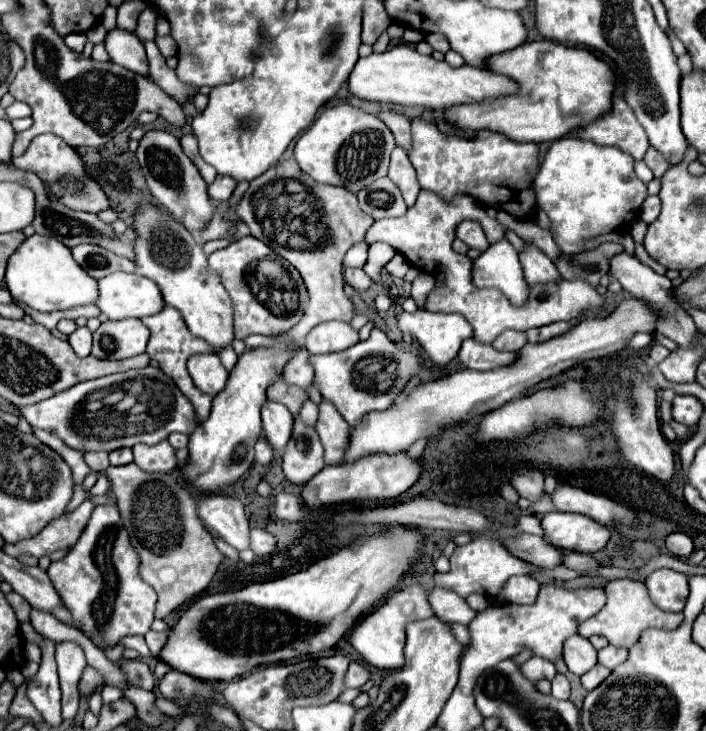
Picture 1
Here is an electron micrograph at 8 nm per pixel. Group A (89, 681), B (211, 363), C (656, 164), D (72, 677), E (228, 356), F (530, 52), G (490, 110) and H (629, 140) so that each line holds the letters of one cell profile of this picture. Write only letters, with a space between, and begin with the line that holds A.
A
B
C
D
E
F G
H

